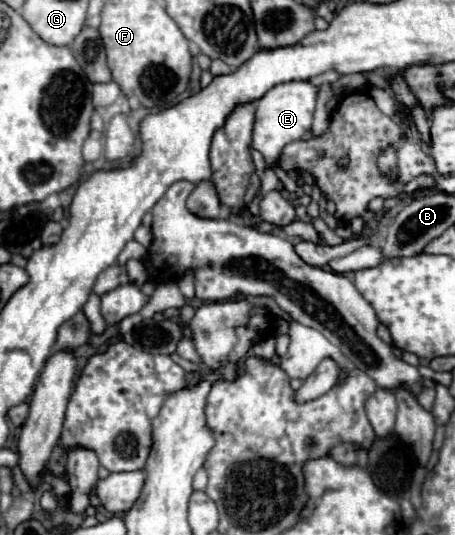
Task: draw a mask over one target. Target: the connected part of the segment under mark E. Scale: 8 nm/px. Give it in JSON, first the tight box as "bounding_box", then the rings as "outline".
{"bounding_box":[252,80,318,164],"outline":[[[294,80],[294,82],[276,84],[272,90],[268,90],[262,98],[254,102],[256,122],[254,122],[254,134],[252,134],[252,148],[258,150],[268,164],[282,154],[282,148],[286,144],[300,140],[310,130],[316,96],[318,96],[316,86],[312,86],[306,80]]]}

